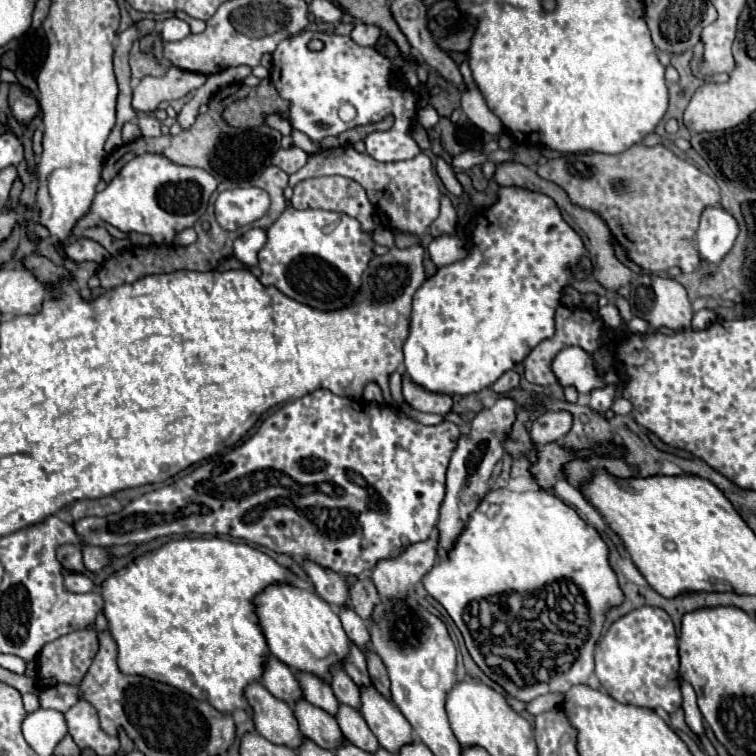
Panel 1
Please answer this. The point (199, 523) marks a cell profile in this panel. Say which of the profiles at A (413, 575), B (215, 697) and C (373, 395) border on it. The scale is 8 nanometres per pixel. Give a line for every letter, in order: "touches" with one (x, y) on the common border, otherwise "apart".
A: touches (400, 551)
B: touches (225, 537)
C: touches (371, 402)

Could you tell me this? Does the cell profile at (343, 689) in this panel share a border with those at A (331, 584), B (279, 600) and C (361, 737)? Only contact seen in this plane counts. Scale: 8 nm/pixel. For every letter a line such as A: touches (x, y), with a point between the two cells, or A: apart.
A: apart
B: touches (330, 667)
C: touches (349, 705)

